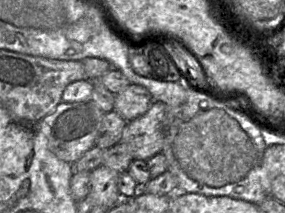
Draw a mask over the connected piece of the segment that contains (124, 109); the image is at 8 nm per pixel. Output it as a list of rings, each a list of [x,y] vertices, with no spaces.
[[[130,84],[115,95],[114,111],[128,122],[143,115],[152,103],[152,95],[145,87]]]

